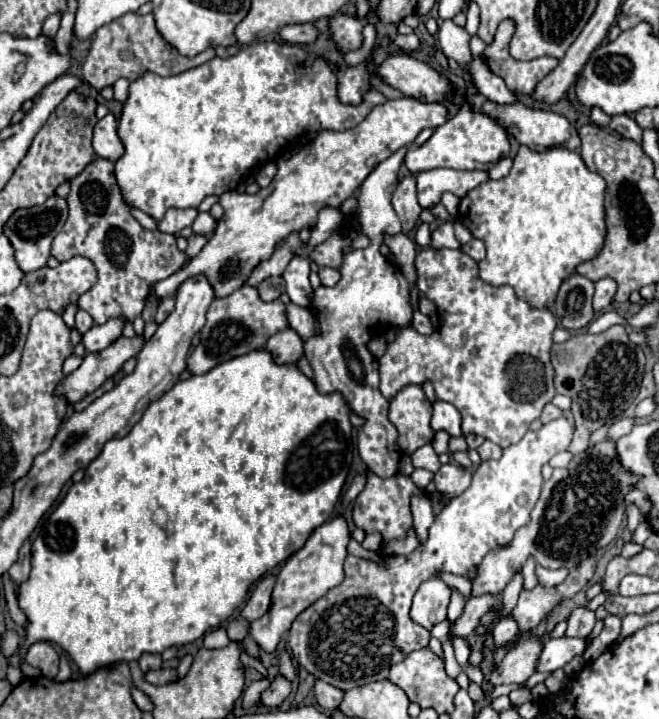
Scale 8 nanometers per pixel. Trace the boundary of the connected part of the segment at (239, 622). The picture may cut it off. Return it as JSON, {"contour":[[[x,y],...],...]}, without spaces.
{"contour":[[[236,618],[236,620],[232,620],[232,622],[226,624],[226,632],[228,632],[230,640],[240,642],[248,634],[248,626],[250,626],[250,622],[246,622],[244,618]]]}

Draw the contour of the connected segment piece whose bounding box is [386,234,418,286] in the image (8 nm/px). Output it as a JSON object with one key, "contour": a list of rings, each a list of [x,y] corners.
{"contour":[[[396,234],[396,238],[388,238],[386,242],[396,258],[396,264],[400,266],[404,278],[408,280],[410,286],[416,286],[418,274],[416,274],[416,244],[406,236],[406,234]]]}

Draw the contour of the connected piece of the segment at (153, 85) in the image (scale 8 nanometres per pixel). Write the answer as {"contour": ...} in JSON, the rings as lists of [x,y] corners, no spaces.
{"contour":[[[256,42],[256,44],[250,44],[246,46],[244,50],[240,50],[236,56],[232,58],[212,58],[210,62],[202,64],[202,66],[196,66],[192,70],[186,70],[178,76],[158,76],[158,74],[152,74],[152,72],[146,72],[142,74],[138,80],[134,80],[130,84],[130,94],[128,94],[128,100],[124,102],[124,110],[122,110],[122,116],[120,116],[120,122],[118,122],[118,136],[120,140],[124,142],[124,156],[116,162],[116,180],[120,184],[120,190],[124,194],[124,200],[134,206],[134,208],[140,208],[142,212],[150,214],[154,220],[160,220],[164,216],[164,212],[168,208],[198,208],[198,204],[210,196],[210,194],[224,194],[228,190],[234,190],[244,178],[248,178],[252,172],[256,172],[258,168],[262,168],[268,160],[276,158],[278,150],[282,148],[282,144],[288,144],[292,140],[298,140],[300,136],[304,136],[306,132],[320,132],[320,130],[348,130],[356,124],[360,124],[366,114],[376,106],[383,104],[387,99],[376,90],[366,90],[364,96],[362,96],[362,102],[358,106],[348,106],[348,104],[342,104],[340,98],[338,98],[338,66],[334,62],[330,62],[328,58],[320,56],[320,54],[314,54],[314,52],[308,52],[306,48],[298,46],[298,44],[288,44],[288,42]]]}

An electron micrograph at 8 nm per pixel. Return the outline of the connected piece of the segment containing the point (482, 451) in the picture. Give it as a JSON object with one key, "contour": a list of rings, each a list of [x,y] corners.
{"contour":[[[486,440],[486,442],[478,448],[478,454],[480,454],[480,458],[482,458],[482,460],[492,460],[492,458],[500,458],[502,448],[500,448],[498,444],[494,444],[494,442]]]}

